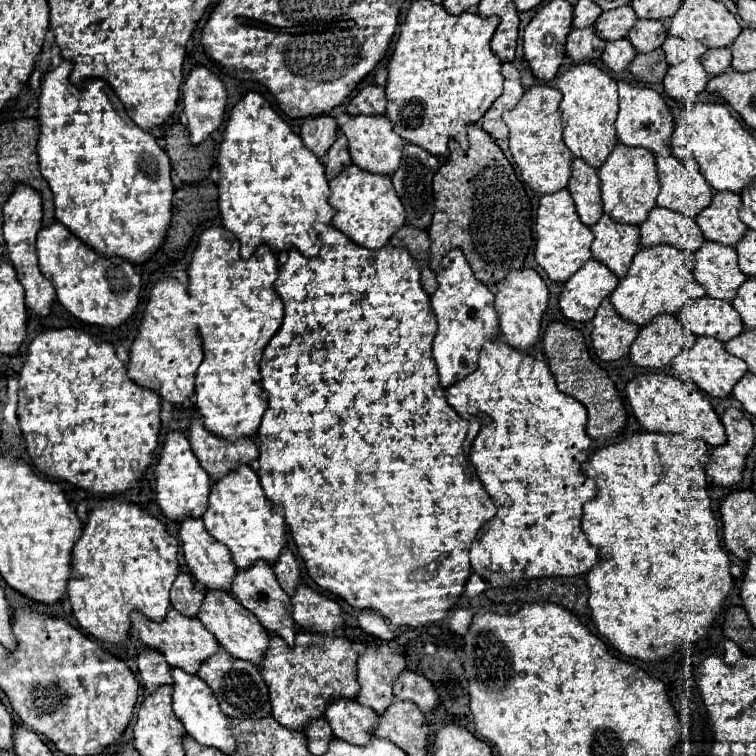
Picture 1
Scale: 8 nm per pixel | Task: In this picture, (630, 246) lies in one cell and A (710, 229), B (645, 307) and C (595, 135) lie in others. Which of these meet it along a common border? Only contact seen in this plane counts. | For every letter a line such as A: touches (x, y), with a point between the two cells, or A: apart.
A: apart
B: touches (630, 264)
C: apart

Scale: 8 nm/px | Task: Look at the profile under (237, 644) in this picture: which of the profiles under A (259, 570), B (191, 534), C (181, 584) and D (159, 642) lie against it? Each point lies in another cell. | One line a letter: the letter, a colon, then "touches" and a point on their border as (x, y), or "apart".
A: touches (251, 612)
B: touches (218, 590)
C: touches (201, 603)
D: touches (209, 631)

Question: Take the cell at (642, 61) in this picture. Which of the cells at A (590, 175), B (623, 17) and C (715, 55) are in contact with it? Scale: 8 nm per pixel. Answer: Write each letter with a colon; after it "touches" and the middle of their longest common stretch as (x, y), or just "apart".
A: apart
B: apart
C: apart

